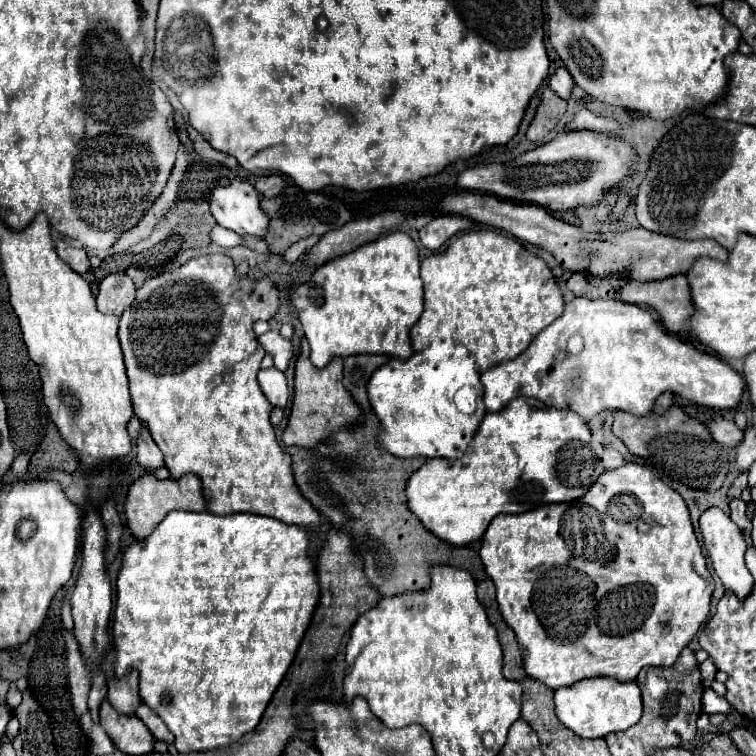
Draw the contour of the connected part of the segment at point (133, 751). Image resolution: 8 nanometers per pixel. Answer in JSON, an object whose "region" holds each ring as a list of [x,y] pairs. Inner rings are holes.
{"region":[[[104,699],[100,705],[100,725],[110,735],[118,751],[128,755],[146,755],[152,751],[154,737],[138,717],[120,715]]]}

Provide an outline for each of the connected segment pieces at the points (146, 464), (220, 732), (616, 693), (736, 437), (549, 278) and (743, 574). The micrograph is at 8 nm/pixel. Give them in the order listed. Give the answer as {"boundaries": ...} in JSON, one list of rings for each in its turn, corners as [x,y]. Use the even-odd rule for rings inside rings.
{"boundaries":[[[[144,425],[140,427],[140,435],[138,435],[138,439],[136,439],[136,449],[138,449],[136,459],[138,459],[138,463],[140,463],[144,469],[154,471],[154,469],[158,469],[158,467],[164,465],[162,451],[158,449],[158,445],[154,443],[150,431],[148,431]]],[[[172,511],[156,527],[152,535],[142,541],[134,541],[122,557],[122,567],[116,581],[116,607],[112,615],[112,651],[114,651],[114,673],[124,677],[128,669],[140,673],[140,697],[142,701],[166,723],[174,733],[174,745],[180,753],[192,751],[210,751],[236,743],[244,733],[250,733],[272,699],[276,687],[280,685],[284,673],[288,671],[296,649],[304,637],[304,631],[312,619],[314,607],[318,603],[318,581],[314,565],[308,557],[308,533],[304,527],[286,525],[282,521],[260,517],[252,513],[234,513],[234,515],[212,515],[208,511],[188,513]]],[[[608,677],[582,679],[572,687],[560,687],[554,691],[558,719],[580,737],[606,737],[612,731],[626,731],[642,717],[642,699],[636,683],[620,683]]],[[[722,417],[712,419],[708,423],[708,431],[710,431],[714,441],[718,441],[720,445],[728,445],[728,447],[736,447],[742,441],[742,435],[744,435],[742,429],[738,429],[732,421],[722,419]]],[[[468,231],[454,239],[444,251],[424,257],[422,281],[424,313],[410,331],[412,349],[422,351],[434,341],[454,341],[468,349],[478,371],[520,355],[530,341],[564,311],[562,291],[556,285],[550,267],[540,257],[526,251],[520,241],[496,231]]],[[[710,507],[700,515],[700,529],[702,529],[702,537],[704,537],[704,547],[708,551],[708,557],[712,561],[712,567],[716,571],[716,575],[720,577],[722,585],[736,593],[740,599],[744,599],[754,585],[754,579],[750,575],[750,571],[746,569],[744,563],[744,553],[746,553],[746,541],[742,537],[742,531],[736,527],[736,523],[728,517],[726,511],[718,509],[718,507]]]]}

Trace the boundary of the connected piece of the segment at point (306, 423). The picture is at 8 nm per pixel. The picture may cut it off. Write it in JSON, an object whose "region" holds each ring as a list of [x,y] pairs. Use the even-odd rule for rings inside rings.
{"region":[[[300,341],[300,355],[294,367],[294,397],[292,409],[288,417],[288,425],[282,433],[282,441],[286,445],[300,445],[300,447],[314,447],[320,441],[328,439],[332,431],[346,429],[348,425],[356,423],[362,409],[352,399],[352,395],[342,385],[342,359],[332,359],[324,369],[318,369],[310,363],[308,357],[308,341]]]}

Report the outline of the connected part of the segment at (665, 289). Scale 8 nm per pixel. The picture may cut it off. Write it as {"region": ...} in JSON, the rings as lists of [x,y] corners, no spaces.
{"region":[[[682,273],[658,281],[622,277],[620,299],[624,303],[648,305],[656,309],[670,331],[686,335],[686,319],[692,315],[692,303],[688,295],[688,281]]]}

